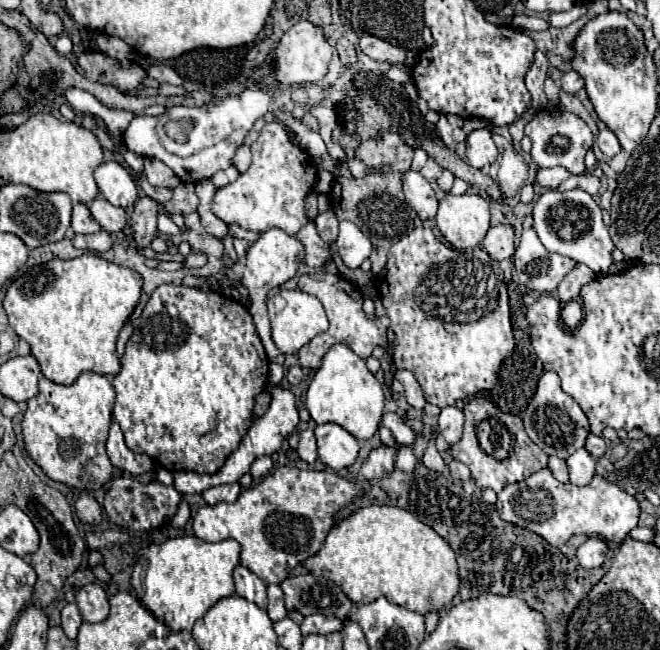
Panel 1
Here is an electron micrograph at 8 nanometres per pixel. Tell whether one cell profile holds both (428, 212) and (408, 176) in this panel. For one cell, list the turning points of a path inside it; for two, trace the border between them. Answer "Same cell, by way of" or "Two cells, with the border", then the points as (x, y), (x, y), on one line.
Same cell, by way of (416, 194)

